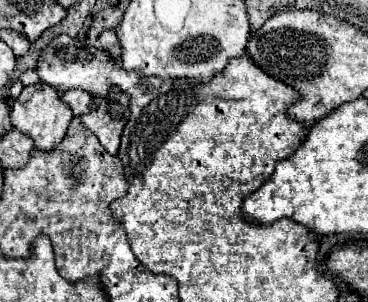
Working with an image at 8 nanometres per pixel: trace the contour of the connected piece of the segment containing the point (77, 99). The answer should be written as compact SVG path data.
M72 90L72 92L64 92L60 96L62 102L68 104L68 108L72 110L74 116L82 116L90 112L90 104L92 104L92 94L88 92L80 92L80 90Z

